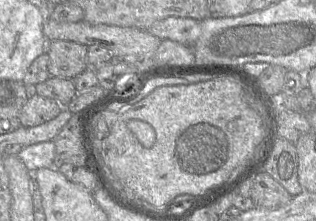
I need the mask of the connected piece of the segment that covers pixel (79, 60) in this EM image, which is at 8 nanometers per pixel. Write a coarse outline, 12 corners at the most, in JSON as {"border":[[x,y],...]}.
{"border":[[49,41],[49,75],[73,79],[88,68],[87,47]]}

